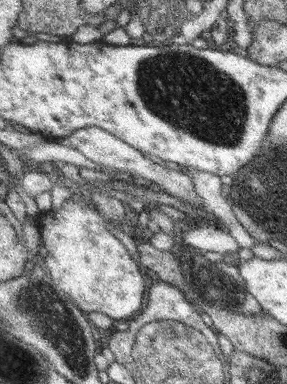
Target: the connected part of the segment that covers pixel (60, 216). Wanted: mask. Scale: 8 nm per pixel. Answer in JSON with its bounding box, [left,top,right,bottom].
[36,198,147,321]

